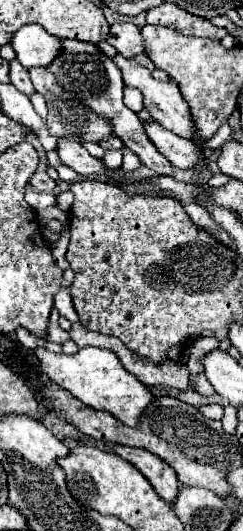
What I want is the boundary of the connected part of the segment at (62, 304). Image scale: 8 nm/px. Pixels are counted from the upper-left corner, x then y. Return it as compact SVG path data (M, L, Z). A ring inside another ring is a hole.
M60 288L60 290L56 292L56 296L54 296L54 306L56 306L56 310L60 312L60 316L68 318L70 322L76 322L76 320L78 320L78 314L76 314L76 310L74 310L74 306L72 306L72 298L70 298L70 288Z

